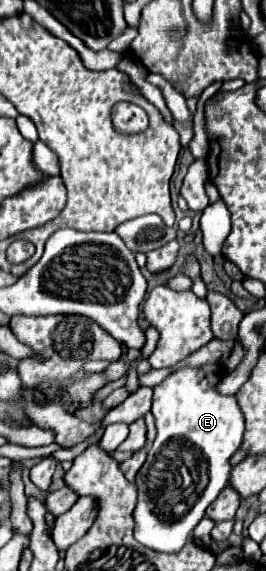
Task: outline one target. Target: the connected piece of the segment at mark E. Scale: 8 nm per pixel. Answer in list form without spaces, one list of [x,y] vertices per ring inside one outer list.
[[[205,364],[199,368],[183,366],[169,374],[159,386],[153,388],[153,408],[157,438],[147,454],[145,464],[137,474],[139,502],[135,508],[135,538],[143,546],[157,552],[177,552],[193,534],[193,528],[205,516],[207,506],[219,496],[219,492],[229,484],[231,456],[239,450],[245,432],[245,418],[235,396],[223,396],[217,392],[217,382],[223,378],[223,366]]]

